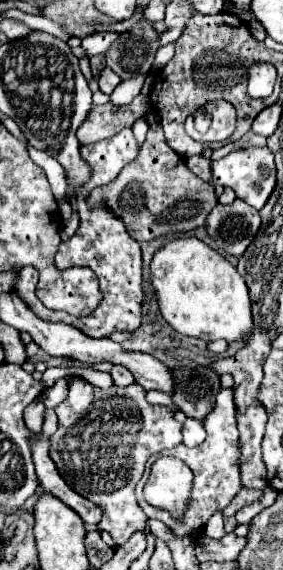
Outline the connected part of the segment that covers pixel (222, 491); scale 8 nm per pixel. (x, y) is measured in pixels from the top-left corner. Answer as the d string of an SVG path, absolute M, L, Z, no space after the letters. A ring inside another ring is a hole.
M221 390L217 394L217 404L213 408L213 412L209 412L209 416L203 420L205 424L205 430L207 430L207 438L201 446L197 448L187 448L183 444L171 448L171 450L163 450L159 454L153 454L146 463L144 474L141 480L136 484L135 495L139 506L143 508L143 512L147 514L147 518L153 518L162 521L168 528L170 528L177 538L181 536L191 536L195 534L197 530L203 532L205 530L205 524L207 520L223 510L227 504L231 504L231 500L239 494L239 488L241 486L241 478L239 478L239 430L237 430L237 422L235 422L235 402L233 402L233 390ZM161 456L177 456L181 458L195 474L195 480L193 480L193 494L191 494L191 502L189 502L189 510L185 514L185 524L179 526L173 522L173 518L163 512L163 509L149 506L143 499L143 488L145 482L150 474L150 469L157 458Z

